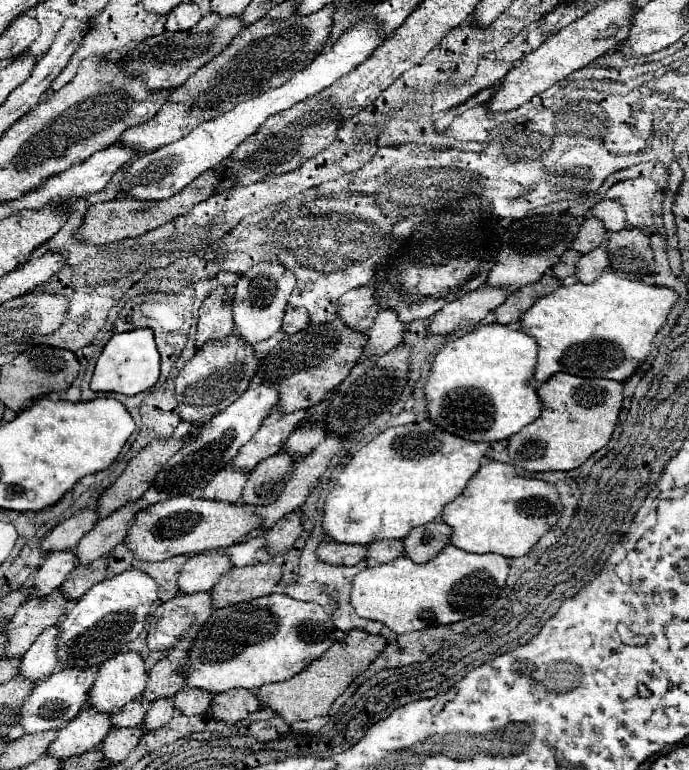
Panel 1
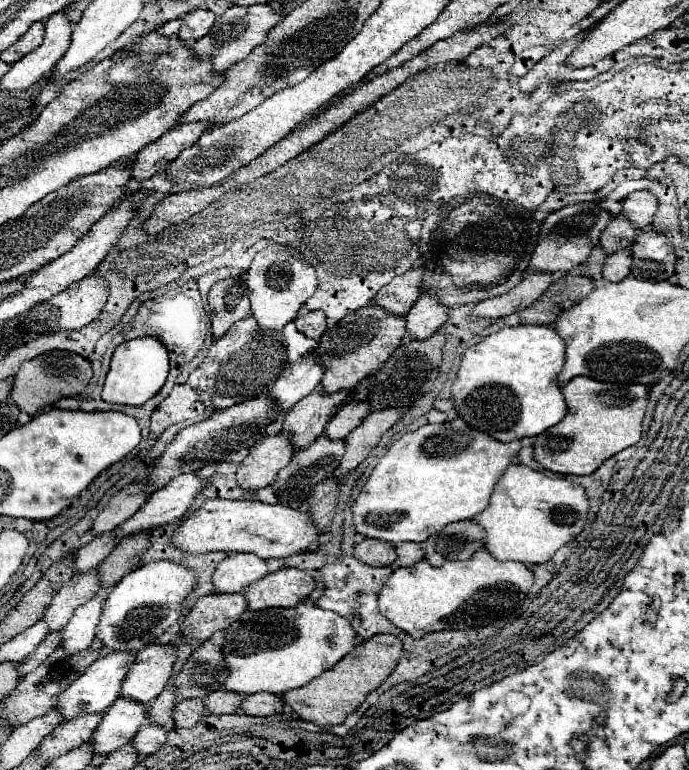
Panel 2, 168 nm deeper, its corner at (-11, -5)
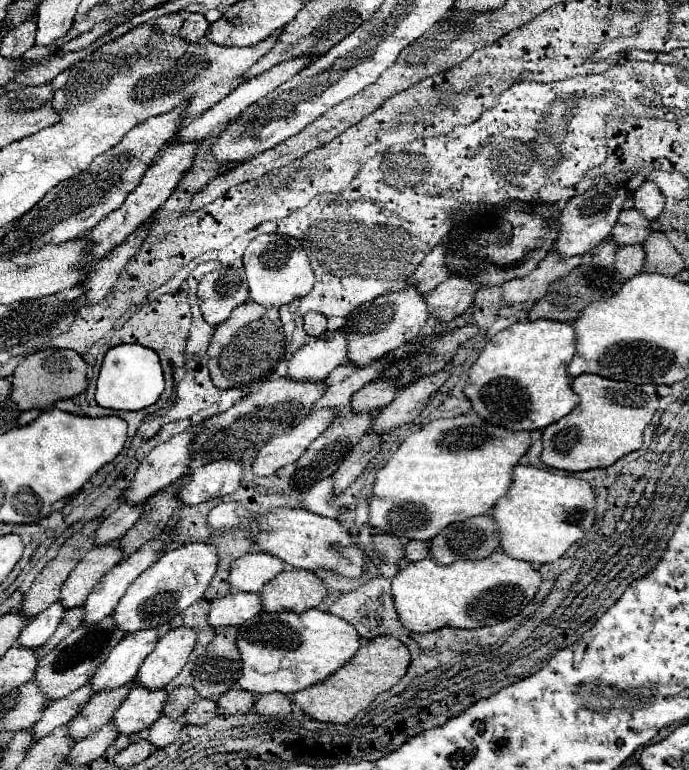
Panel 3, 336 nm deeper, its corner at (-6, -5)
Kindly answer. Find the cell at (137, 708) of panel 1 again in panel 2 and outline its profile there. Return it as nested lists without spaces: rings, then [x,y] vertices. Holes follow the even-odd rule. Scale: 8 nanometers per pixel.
[[[164,689],[154,701],[152,705],[148,707],[148,721],[150,723],[156,723],[156,725],[166,725],[170,727],[170,721],[172,721],[172,711],[178,703],[178,695],[174,691],[168,691]]]

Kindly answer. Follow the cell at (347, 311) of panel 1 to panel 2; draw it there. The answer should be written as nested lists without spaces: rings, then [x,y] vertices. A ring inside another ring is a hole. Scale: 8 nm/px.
[[[420,265],[418,269],[412,269],[400,277],[394,277],[392,283],[388,283],[386,287],[382,287],[382,291],[378,291],[378,295],[374,297],[374,305],[390,309],[390,313],[406,315],[424,291],[422,289],[424,271],[426,267]]]

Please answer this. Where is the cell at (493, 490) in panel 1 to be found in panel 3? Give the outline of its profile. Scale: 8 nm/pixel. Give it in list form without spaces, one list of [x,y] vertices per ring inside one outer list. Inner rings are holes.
[[[517,465],[511,489],[493,505],[491,517],[501,535],[501,549],[515,559],[535,565],[559,559],[593,525],[595,497],[587,481],[555,475],[553,469]]]

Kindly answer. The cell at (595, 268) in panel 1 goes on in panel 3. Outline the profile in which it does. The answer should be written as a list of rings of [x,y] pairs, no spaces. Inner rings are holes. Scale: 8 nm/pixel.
[[[641,245],[619,247],[615,253],[615,271],[623,279],[629,279],[643,271],[643,257],[645,257],[645,253],[643,253]]]

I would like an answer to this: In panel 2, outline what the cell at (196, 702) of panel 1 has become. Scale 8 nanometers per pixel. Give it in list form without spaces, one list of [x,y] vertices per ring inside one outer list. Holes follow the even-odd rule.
[[[214,691],[206,697],[206,707],[210,713],[236,713],[244,701],[244,695],[234,691]]]

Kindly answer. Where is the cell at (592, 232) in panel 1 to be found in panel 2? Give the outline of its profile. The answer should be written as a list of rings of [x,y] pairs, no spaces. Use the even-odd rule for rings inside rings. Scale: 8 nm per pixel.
[[[616,215],[610,223],[608,229],[604,231],[604,237],[600,239],[600,247],[610,255],[616,253],[620,249],[626,249],[634,243],[634,239],[638,237],[638,229],[630,223],[630,219],[626,219],[624,215]]]

